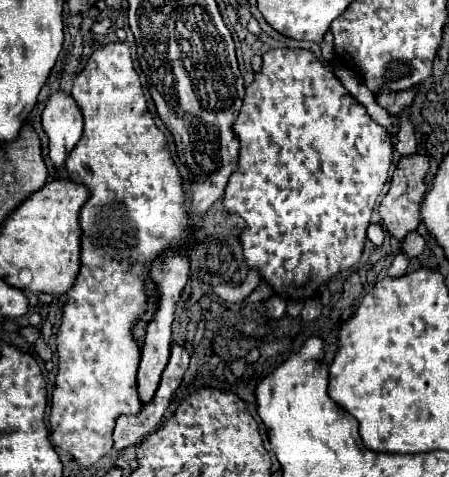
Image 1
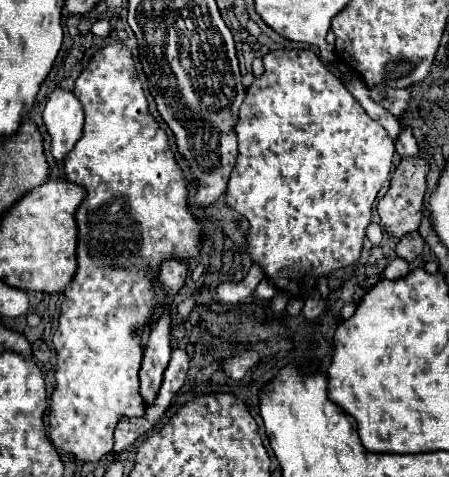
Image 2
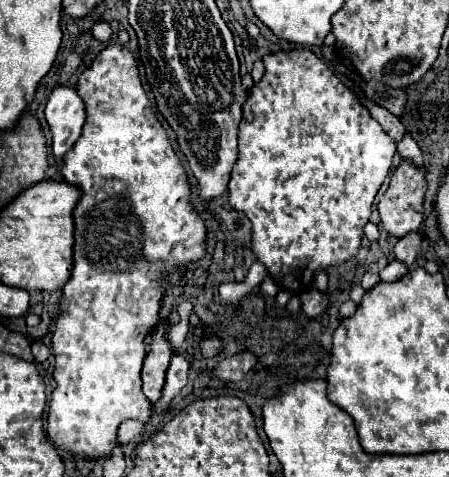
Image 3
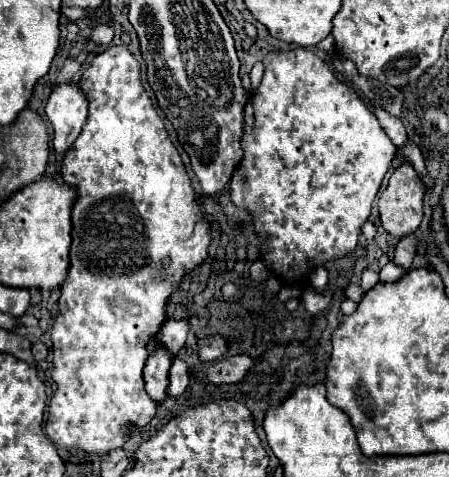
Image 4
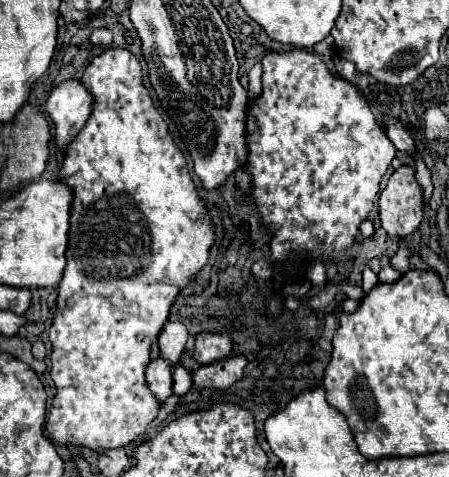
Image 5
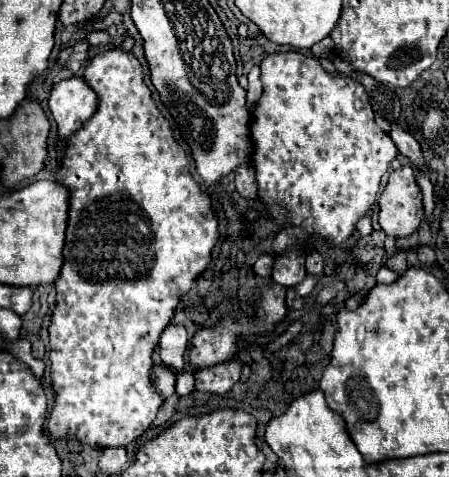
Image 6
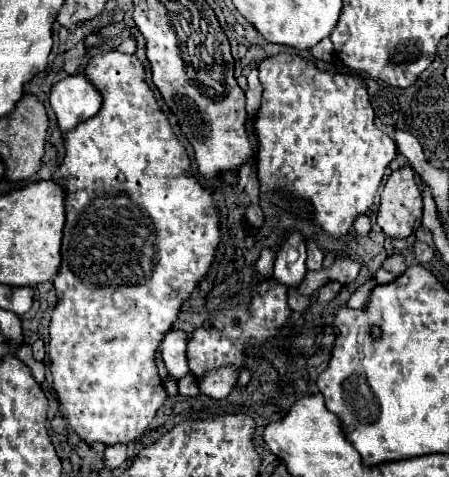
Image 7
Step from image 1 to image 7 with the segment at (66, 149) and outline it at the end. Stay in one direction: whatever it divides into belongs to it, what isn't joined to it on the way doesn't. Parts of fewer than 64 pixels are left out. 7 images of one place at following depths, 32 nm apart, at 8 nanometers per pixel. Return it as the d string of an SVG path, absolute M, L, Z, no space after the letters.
M68 76L60 80L50 94L50 106L56 114L60 134L68 134L80 122L92 118L100 108L100 94L86 76Z

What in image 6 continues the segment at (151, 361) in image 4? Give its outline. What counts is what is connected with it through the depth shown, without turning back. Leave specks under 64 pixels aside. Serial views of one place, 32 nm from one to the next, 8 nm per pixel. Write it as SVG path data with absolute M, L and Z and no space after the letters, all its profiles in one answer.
M164 362L152 366L150 378L152 378L154 390L156 390L162 398L170 398L170 396L174 394L174 380L176 380L176 378L172 376L170 368L168 368Z

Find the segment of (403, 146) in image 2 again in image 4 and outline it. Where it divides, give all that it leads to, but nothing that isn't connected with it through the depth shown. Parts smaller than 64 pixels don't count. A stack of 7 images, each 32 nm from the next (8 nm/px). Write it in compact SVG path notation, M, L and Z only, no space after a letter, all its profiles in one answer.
M408 140L408 144L404 146L404 148L398 148L400 150L400 154L420 172L420 178L424 180L424 184L426 184L426 188L430 188L430 178L426 176L426 166L424 166L424 156L422 156L422 152L420 152L420 148L412 142L412 140Z

